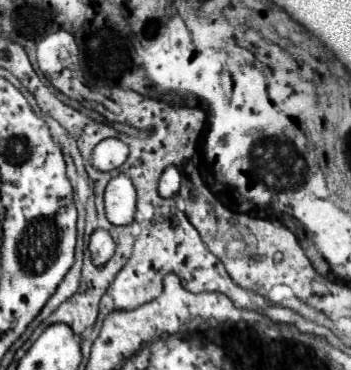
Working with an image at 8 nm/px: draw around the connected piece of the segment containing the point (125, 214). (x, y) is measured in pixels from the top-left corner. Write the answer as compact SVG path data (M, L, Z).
M117 175L105 189L105 215L113 225L129 225L135 217L135 187L127 175Z

